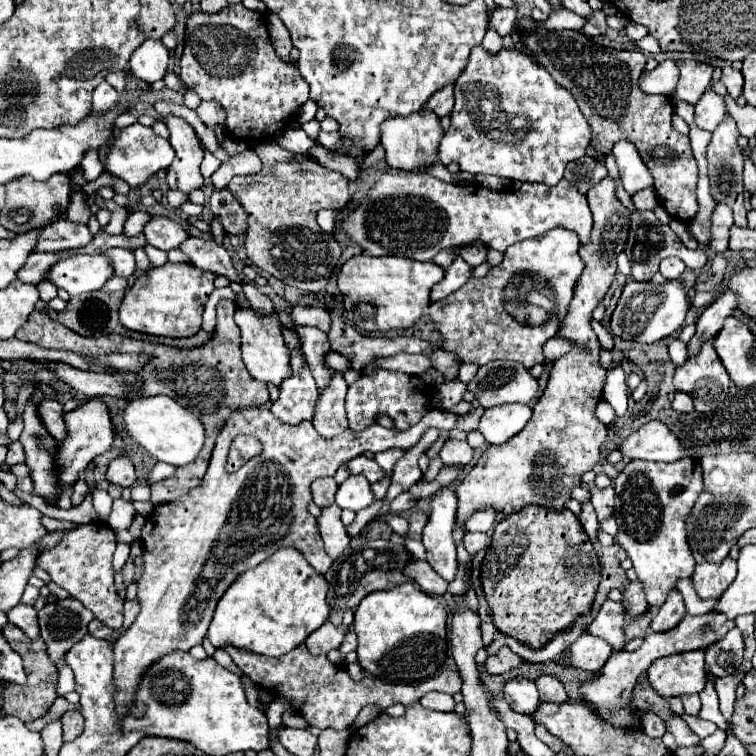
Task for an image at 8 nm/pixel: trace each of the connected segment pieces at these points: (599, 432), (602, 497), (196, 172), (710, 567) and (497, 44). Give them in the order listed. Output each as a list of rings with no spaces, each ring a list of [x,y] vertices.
[[[604,178],[602,182],[598,182],[596,186],[592,186],[588,190],[588,204],[590,204],[590,210],[592,210],[592,216],[594,216],[594,228],[592,228],[590,240],[584,246],[580,246],[580,252],[578,252],[582,262],[584,262],[584,272],[580,274],[580,278],[574,286],[574,298],[570,302],[568,314],[558,328],[558,336],[572,342],[574,348],[568,354],[556,358],[556,362],[552,362],[546,390],[538,398],[538,402],[534,404],[534,408],[532,408],[534,416],[530,418],[528,426],[524,426],[524,430],[520,430],[520,434],[516,434],[516,438],[510,438],[506,444],[490,446],[478,458],[478,462],[472,466],[472,470],[464,476],[464,480],[458,484],[458,488],[456,488],[456,494],[458,494],[456,524],[458,526],[466,524],[470,514],[478,508],[484,508],[484,506],[496,506],[498,510],[510,510],[510,508],[520,510],[528,504],[540,504],[540,506],[560,510],[564,506],[564,502],[570,500],[570,488],[578,486],[580,476],[586,470],[592,470],[600,460],[600,450],[602,450],[602,444],[606,440],[608,428],[598,422],[598,418],[594,416],[594,408],[602,398],[602,388],[604,388],[604,382],[606,382],[606,370],[600,366],[598,356],[600,356],[602,348],[600,348],[600,342],[598,342],[590,322],[592,322],[594,308],[604,300],[608,288],[614,282],[616,256],[624,250],[624,244],[626,244],[630,212],[616,198],[616,186],[614,186],[612,178]]]
[[[608,486],[608,488],[590,488],[590,502],[596,510],[596,516],[600,522],[604,522],[612,512],[614,512],[614,488]]]
[[[176,116],[164,118],[168,130],[170,130],[170,144],[176,152],[174,162],[166,170],[166,182],[168,188],[180,190],[180,192],[192,192],[196,188],[202,188],[204,178],[200,172],[200,164],[204,158],[204,148],[194,132],[194,128]]]
[[[728,556],[722,564],[712,562],[696,564],[692,582],[700,598],[720,598],[720,594],[732,584],[734,578],[736,578],[736,560]]]
[[[488,28],[486,36],[484,36],[484,42],[482,42],[482,48],[488,52],[488,54],[498,54],[502,50],[502,38],[496,34],[496,30]]]

